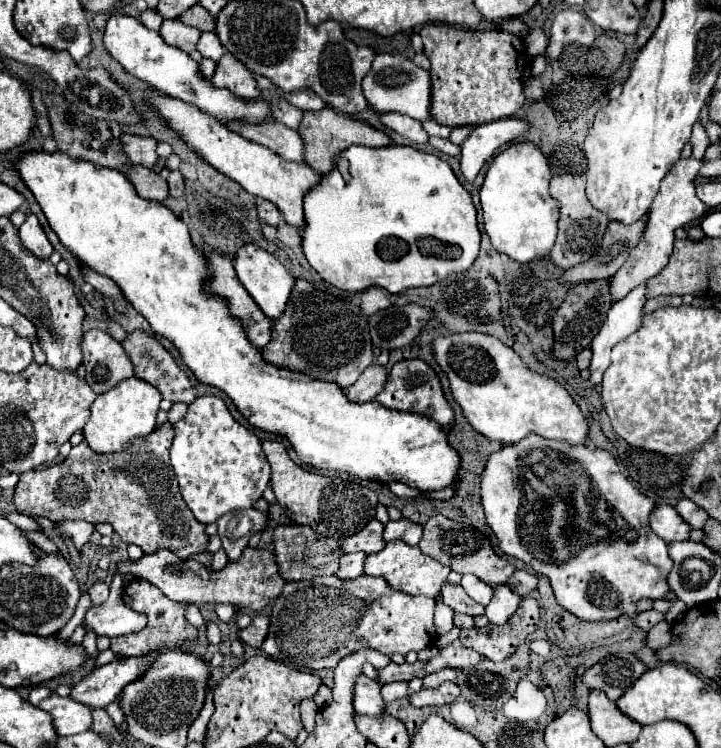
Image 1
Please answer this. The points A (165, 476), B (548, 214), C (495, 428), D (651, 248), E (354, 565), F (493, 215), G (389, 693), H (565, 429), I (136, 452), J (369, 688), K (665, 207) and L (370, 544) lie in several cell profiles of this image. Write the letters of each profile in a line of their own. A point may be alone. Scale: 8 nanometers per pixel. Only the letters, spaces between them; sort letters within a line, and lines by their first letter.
A I
B F
C H
D K
E
G
J
L

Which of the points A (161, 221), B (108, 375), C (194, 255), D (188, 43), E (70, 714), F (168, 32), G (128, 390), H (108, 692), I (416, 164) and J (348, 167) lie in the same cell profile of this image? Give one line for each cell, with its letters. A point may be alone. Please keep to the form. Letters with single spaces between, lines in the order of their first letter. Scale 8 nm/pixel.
A C
B
D F
E
G
H
I J

